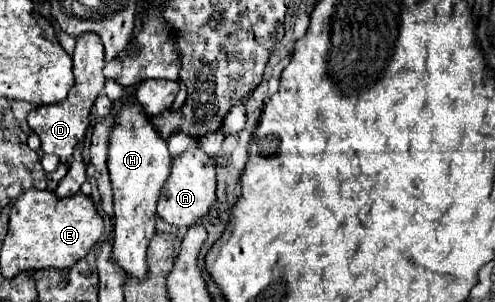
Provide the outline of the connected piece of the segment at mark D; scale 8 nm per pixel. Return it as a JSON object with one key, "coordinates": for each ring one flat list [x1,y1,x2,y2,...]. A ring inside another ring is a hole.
{"coordinates":[[92,32,82,34,76,38,76,50,72,54,72,71,74,75,74,86,70,90,70,94,57,104,40,105,36,110,32,110,28,114,28,126,40,136,42,142,42,150,46,154,56,154,60,158,60,162,68,162,74,154,74,148,84,140,86,130,90,126,90,108,94,106,94,100,100,96,100,92,104,90,104,48,98,36,94,36]]}

